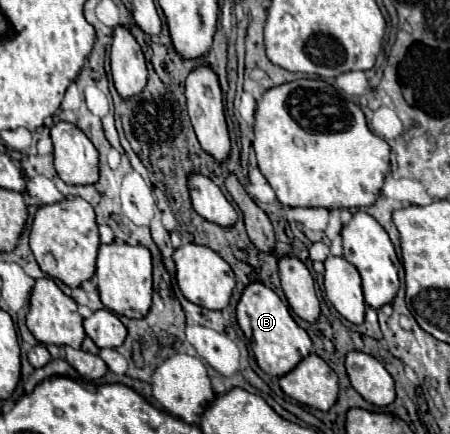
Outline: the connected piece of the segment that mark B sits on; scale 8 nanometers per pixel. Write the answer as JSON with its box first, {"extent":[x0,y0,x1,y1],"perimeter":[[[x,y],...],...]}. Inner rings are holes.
{"extent":[237,282,313,376],"perimeter":[[[251,282],[243,290],[237,304],[237,322],[253,348],[259,368],[271,376],[287,374],[313,350],[309,334],[293,320],[289,308],[281,302],[281,298],[273,290],[269,290],[269,286],[261,286],[261,282]]]}

